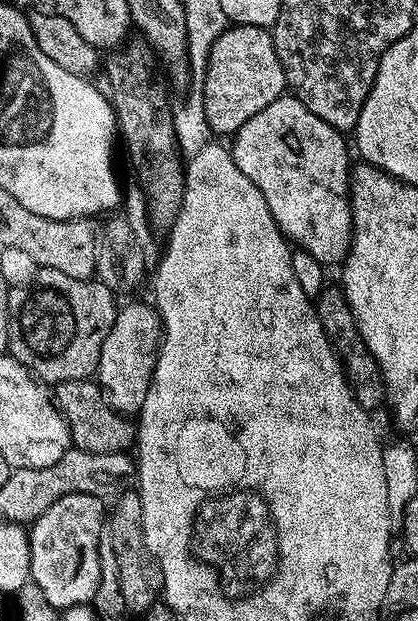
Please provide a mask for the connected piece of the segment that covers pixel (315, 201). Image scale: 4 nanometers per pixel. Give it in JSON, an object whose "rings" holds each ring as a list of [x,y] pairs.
{"rings":[[[284,95],[273,99],[273,103],[269,103],[269,107],[265,107],[265,111],[257,111],[257,115],[253,115],[253,119],[249,119],[249,123],[242,125],[233,134],[232,141],[235,142],[230,142],[229,145],[237,167],[241,167],[241,172],[255,184],[257,191],[261,191],[265,203],[269,203],[269,211],[277,223],[277,227],[283,232],[283,236],[292,246],[304,249],[309,255],[313,255],[313,259],[317,259],[325,267],[342,266],[343,262],[347,260],[347,252],[351,249],[351,170],[353,160],[351,161],[350,155],[347,154],[347,145],[349,149],[348,138],[346,141],[343,137],[346,136],[340,130],[334,129],[329,123],[325,123],[325,119],[313,115],[309,111],[309,107],[305,107],[305,103],[301,103],[294,95]]]}

